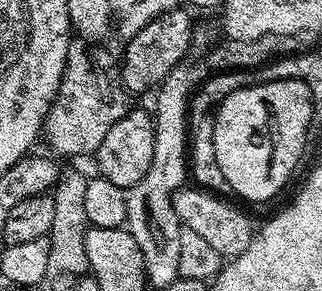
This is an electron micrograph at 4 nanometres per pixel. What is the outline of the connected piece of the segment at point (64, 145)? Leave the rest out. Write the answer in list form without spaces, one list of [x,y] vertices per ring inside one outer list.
[[[72,39],[61,86],[54,102],[51,103],[45,125],[45,140],[47,136],[52,153],[90,157],[101,146],[105,134],[109,134],[109,126],[113,126],[117,118],[121,118],[129,111],[129,104],[125,101],[106,100],[103,97],[103,92],[99,89],[99,80],[95,77],[95,68],[91,65],[91,56],[87,51],[88,45],[82,39]]]

